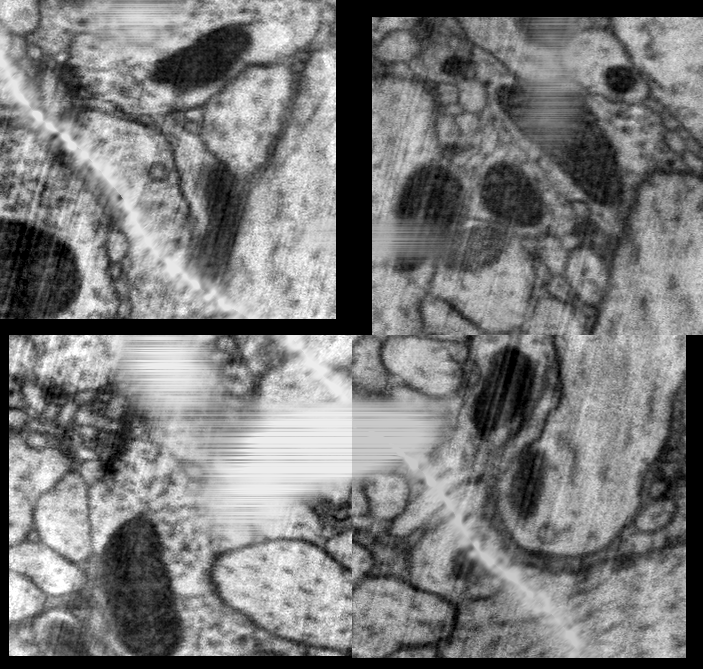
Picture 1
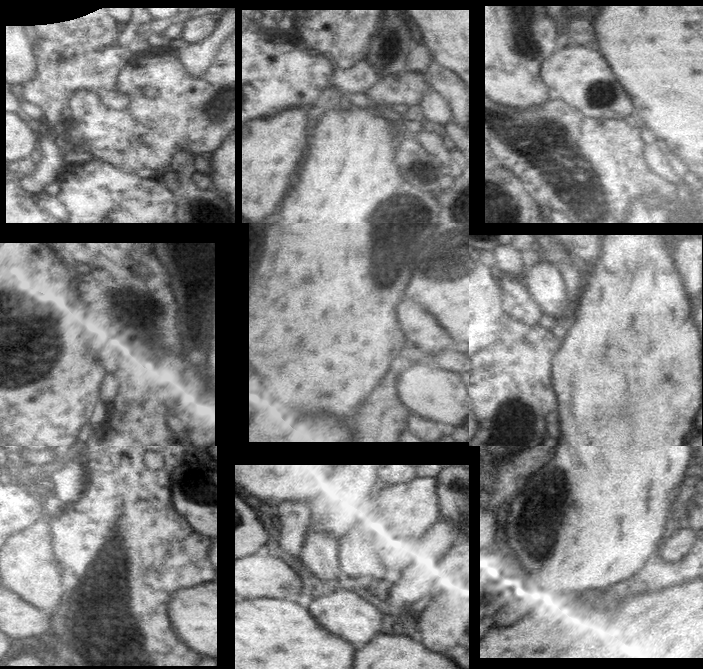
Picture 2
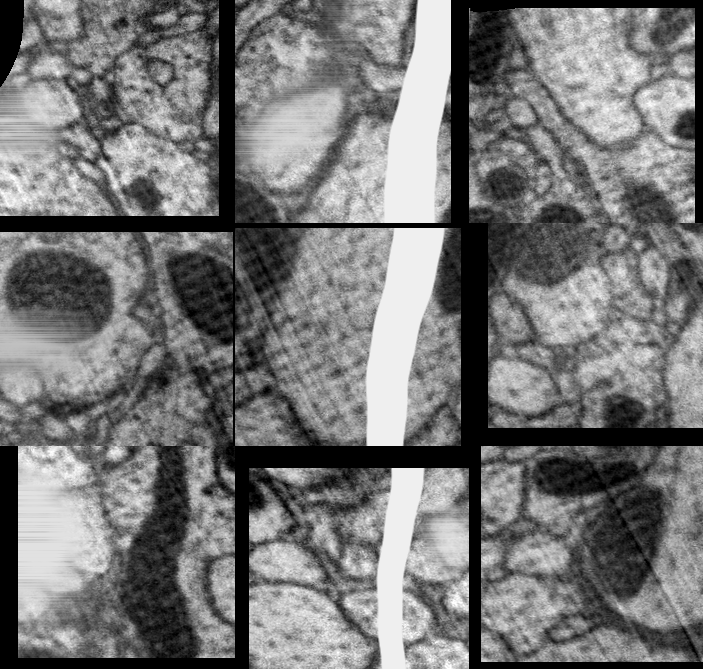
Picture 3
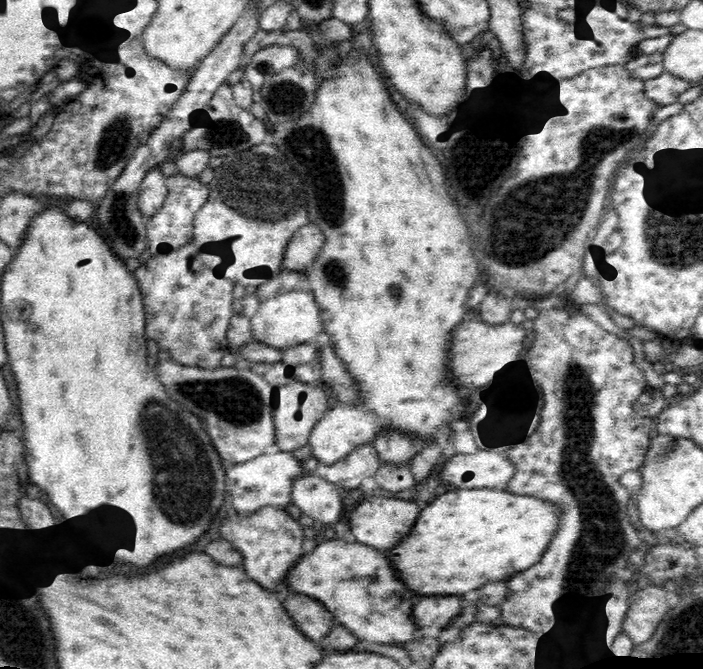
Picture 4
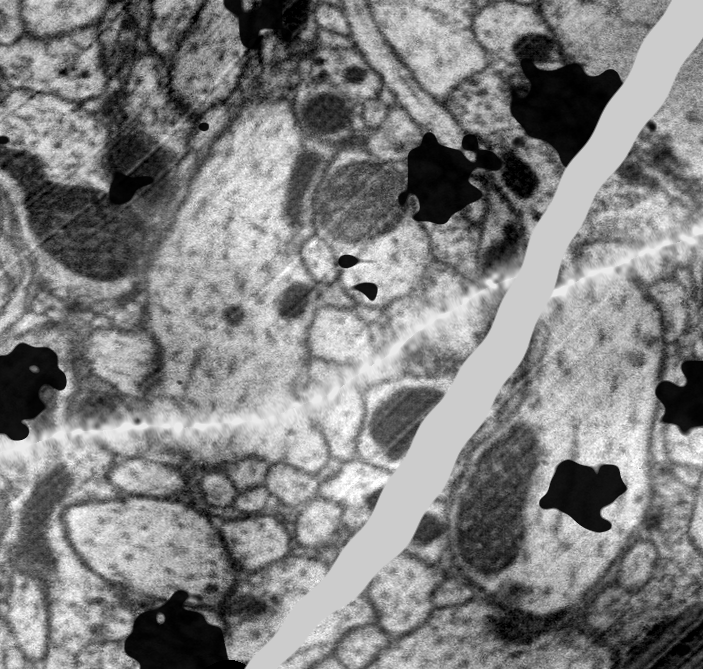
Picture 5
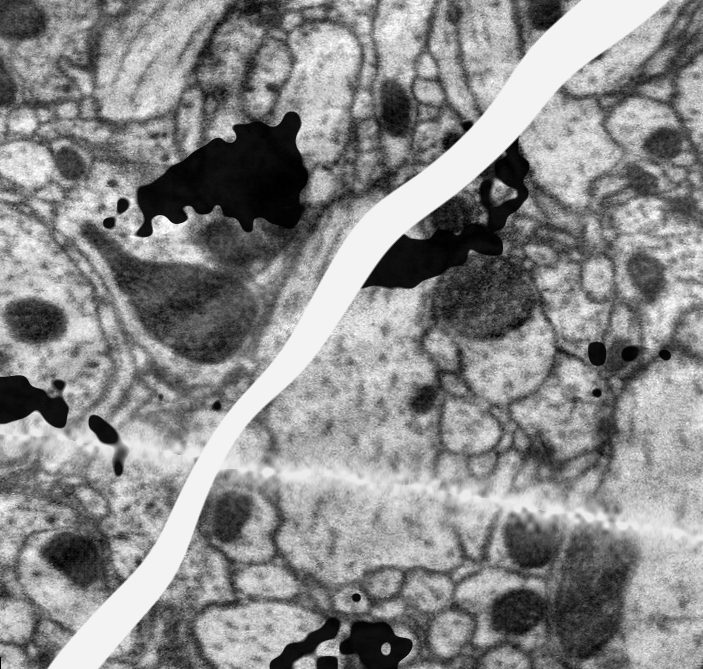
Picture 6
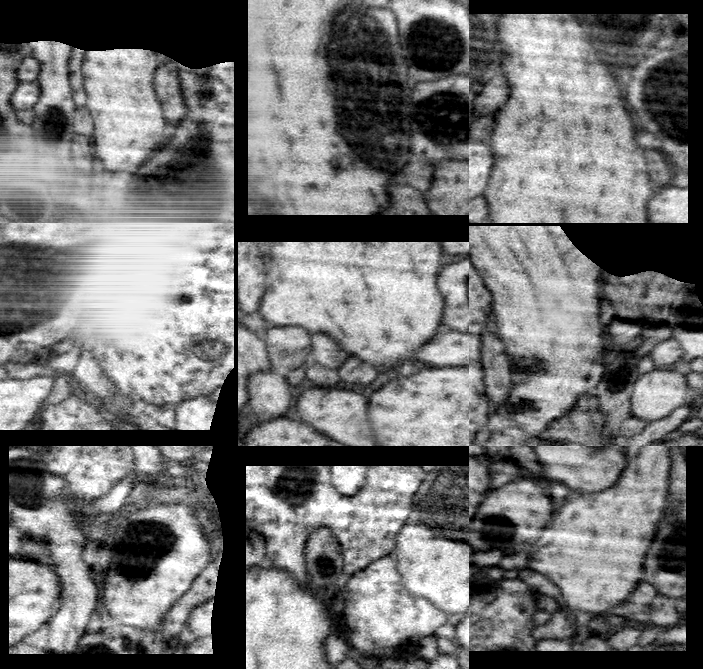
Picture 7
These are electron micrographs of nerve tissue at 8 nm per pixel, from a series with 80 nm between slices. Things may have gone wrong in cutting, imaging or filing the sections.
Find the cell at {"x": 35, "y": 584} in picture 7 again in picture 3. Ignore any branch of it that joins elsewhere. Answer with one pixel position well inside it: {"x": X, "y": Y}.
{"x": 291, "y": 634}

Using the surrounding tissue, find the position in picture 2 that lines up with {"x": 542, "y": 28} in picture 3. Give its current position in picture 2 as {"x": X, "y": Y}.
{"x": 442, "y": 14}

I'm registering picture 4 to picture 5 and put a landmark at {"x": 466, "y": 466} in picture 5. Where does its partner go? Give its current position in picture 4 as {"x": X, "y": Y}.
{"x": 209, "y": 429}

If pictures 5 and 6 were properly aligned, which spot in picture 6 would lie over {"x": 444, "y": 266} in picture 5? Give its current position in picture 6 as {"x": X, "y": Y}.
{"x": 571, "y": 356}

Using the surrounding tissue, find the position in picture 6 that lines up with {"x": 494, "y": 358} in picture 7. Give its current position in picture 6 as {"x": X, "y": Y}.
{"x": 187, "y": 133}

